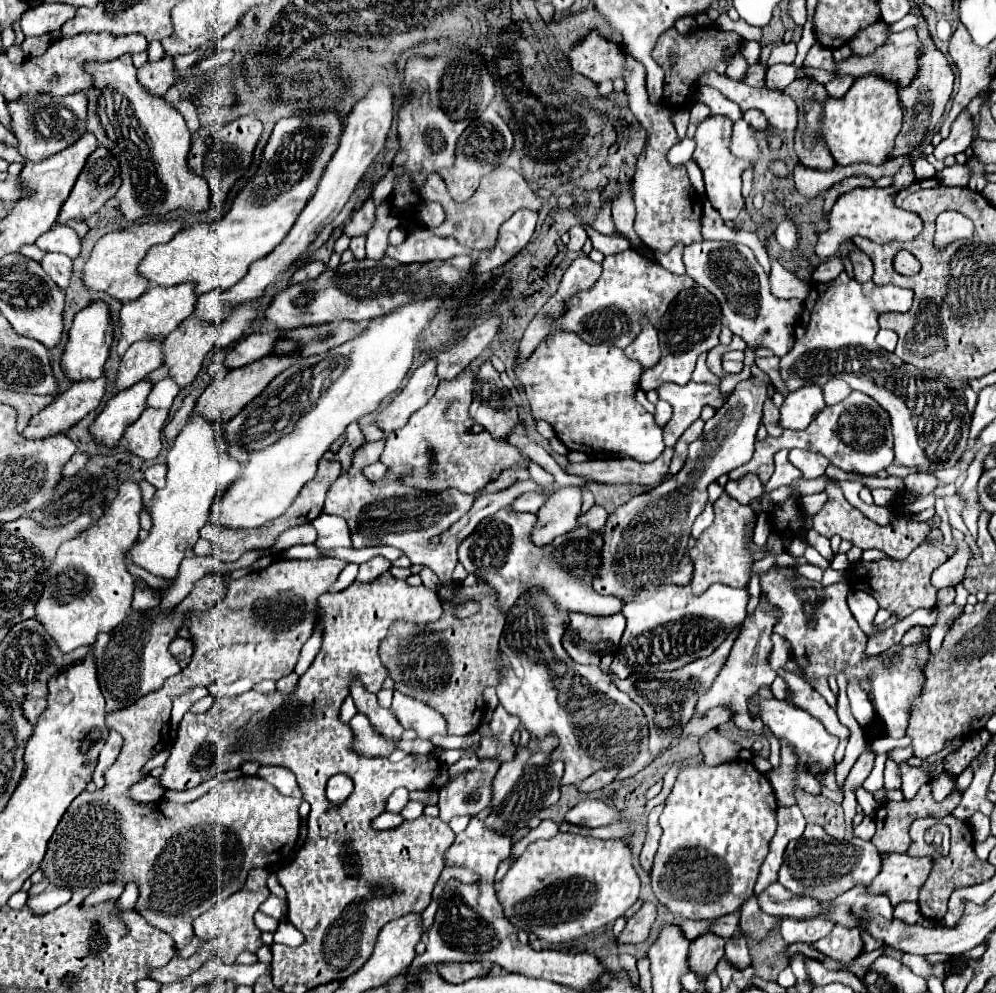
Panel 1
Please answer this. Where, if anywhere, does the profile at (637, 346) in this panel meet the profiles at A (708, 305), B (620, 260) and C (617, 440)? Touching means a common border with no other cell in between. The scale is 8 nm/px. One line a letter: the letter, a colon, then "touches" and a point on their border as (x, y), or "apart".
A: touches (660, 353)
B: touches (642, 328)
C: touches (632, 360)

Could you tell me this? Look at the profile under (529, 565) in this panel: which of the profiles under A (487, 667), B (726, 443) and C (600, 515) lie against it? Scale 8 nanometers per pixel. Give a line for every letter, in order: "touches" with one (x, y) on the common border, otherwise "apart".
A: touches (495, 593)
B: touches (595, 574)
C: touches (588, 529)

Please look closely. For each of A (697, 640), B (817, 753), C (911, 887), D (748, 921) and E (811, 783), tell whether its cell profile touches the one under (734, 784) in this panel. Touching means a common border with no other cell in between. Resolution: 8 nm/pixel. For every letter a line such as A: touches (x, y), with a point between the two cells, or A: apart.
A: apart
B: apart
C: apart
D: touches (746, 901)
E: touches (772, 789)

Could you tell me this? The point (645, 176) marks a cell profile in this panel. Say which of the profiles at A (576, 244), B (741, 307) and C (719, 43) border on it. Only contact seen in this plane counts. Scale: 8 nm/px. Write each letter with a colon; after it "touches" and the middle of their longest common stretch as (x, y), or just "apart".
A: apart
B: touches (693, 242)
C: touches (671, 104)

